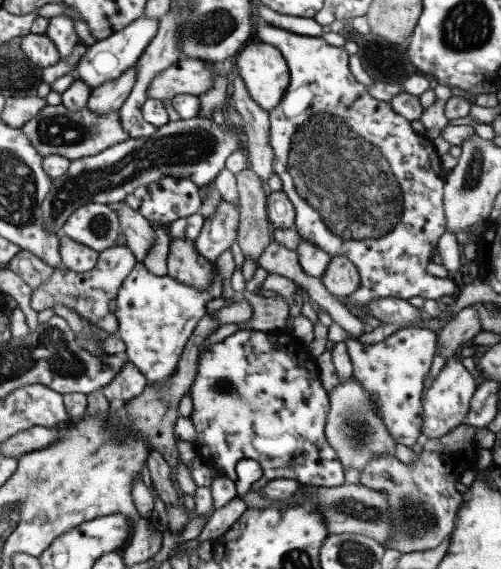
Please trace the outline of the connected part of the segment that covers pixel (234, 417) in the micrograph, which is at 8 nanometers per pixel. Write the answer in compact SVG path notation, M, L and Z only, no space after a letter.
M239 329L220 342L208 345L196 361L196 374L188 389L197 456L216 473L235 481L235 464L251 458L261 466L261 477L251 484L257 490L272 479L294 479L305 486L322 488L345 483L337 454L326 442L324 425L328 393L319 382L319 370L307 348L290 332Z

